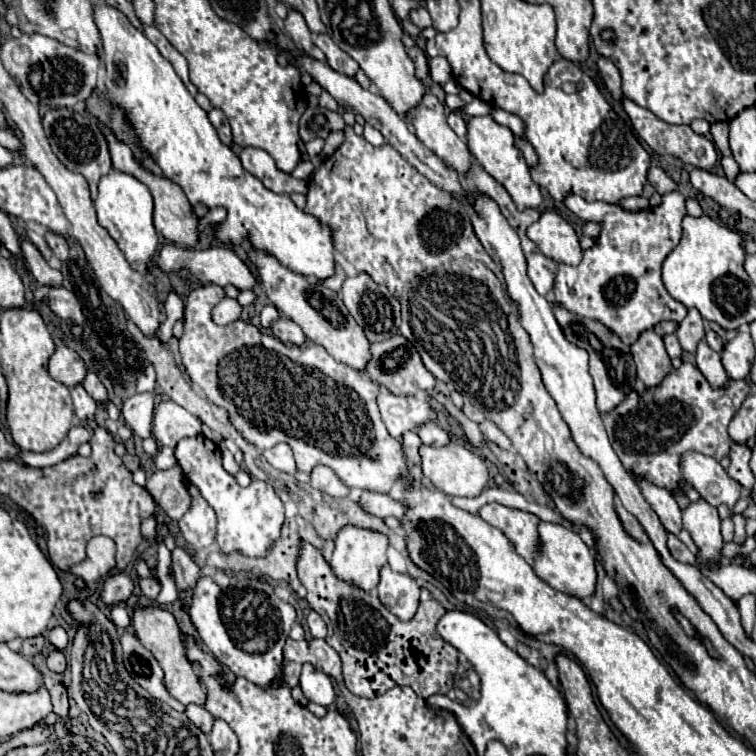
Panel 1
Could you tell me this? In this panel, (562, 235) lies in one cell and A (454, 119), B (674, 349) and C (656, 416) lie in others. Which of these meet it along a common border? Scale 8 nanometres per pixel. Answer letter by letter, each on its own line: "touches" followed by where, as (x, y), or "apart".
A: apart
B: apart
C: apart

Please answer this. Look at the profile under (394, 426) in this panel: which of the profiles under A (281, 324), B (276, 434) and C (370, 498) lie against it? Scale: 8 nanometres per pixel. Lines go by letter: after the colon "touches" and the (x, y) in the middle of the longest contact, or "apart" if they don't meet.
A: apart
B: touches (381, 417)
C: apart

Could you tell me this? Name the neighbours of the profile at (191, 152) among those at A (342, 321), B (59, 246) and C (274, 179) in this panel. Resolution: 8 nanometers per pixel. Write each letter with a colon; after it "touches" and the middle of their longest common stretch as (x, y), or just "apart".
A: touches (281, 263)
B: apart
C: touches (257, 178)

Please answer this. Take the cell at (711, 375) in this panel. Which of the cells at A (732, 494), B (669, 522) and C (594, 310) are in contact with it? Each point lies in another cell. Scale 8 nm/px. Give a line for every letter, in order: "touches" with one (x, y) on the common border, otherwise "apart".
A: apart
B: apart
C: apart

